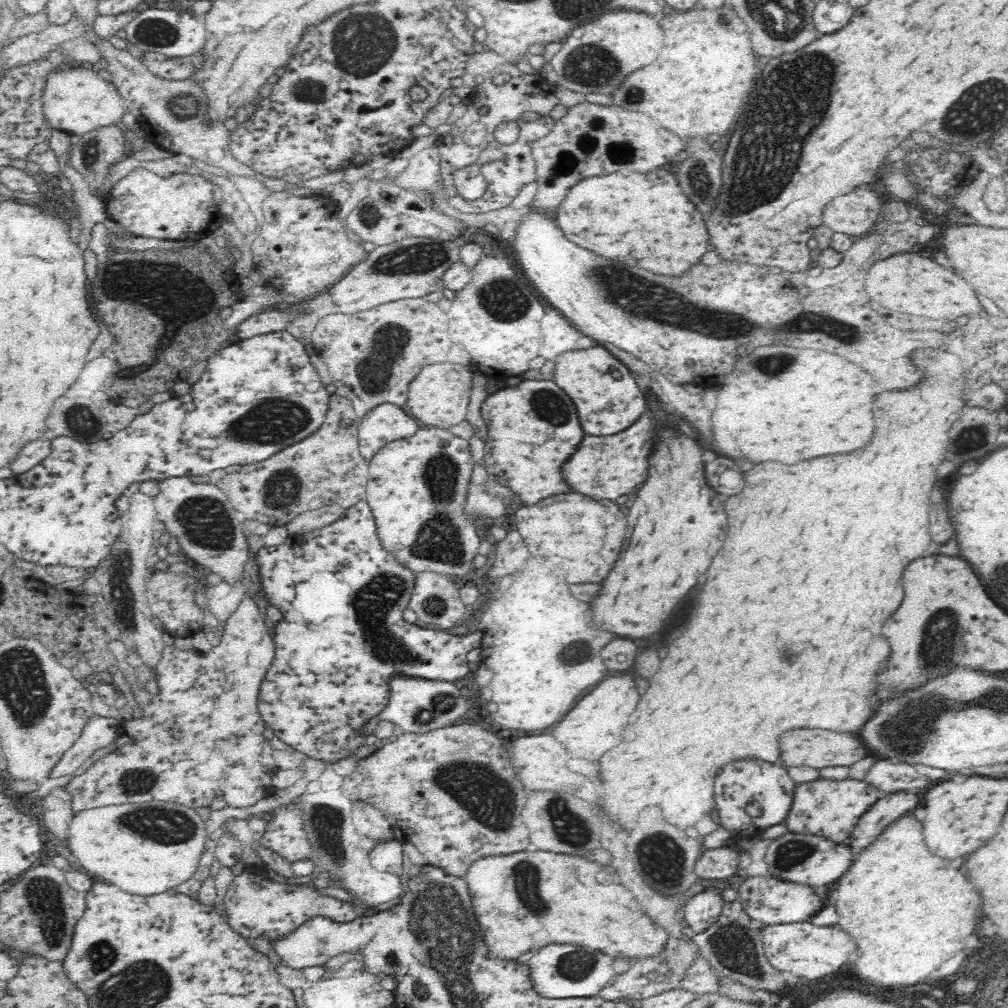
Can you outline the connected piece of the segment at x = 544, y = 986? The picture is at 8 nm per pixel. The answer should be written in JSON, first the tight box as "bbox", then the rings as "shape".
{"bbox":[523,943,616,999],"shape":[[[550,943],[529,953],[523,960],[531,988],[545,999],[598,997],[616,974],[615,960],[611,956],[582,945]]]}

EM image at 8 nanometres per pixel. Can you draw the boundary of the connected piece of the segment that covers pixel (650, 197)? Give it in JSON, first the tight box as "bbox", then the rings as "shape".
{"bbox":[555,164,708,274],"shape":[[[674,164],[626,176],[602,174],[582,180],[555,214],[559,230],[582,248],[658,274],[684,274],[708,252],[706,216],[684,194]]]}

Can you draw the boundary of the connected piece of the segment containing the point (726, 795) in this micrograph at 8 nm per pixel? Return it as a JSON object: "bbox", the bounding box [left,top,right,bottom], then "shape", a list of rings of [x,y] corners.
{"bbox":[716,762,797,842],"shape":[[[746,762],[746,766],[724,768],[716,782],[718,825],[735,840],[753,842],[758,833],[781,823],[788,816],[797,782],[795,772],[778,765],[758,766],[758,762]]]}

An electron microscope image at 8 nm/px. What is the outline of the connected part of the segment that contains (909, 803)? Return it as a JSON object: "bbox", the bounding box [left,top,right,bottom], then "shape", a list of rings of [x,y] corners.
{"bbox":[849,790,920,850],"shape":[[[894,790],[884,793],[869,812],[864,814],[857,827],[851,832],[849,842],[854,850],[866,848],[886,826],[908,814],[920,804],[920,798],[910,790]]]}

